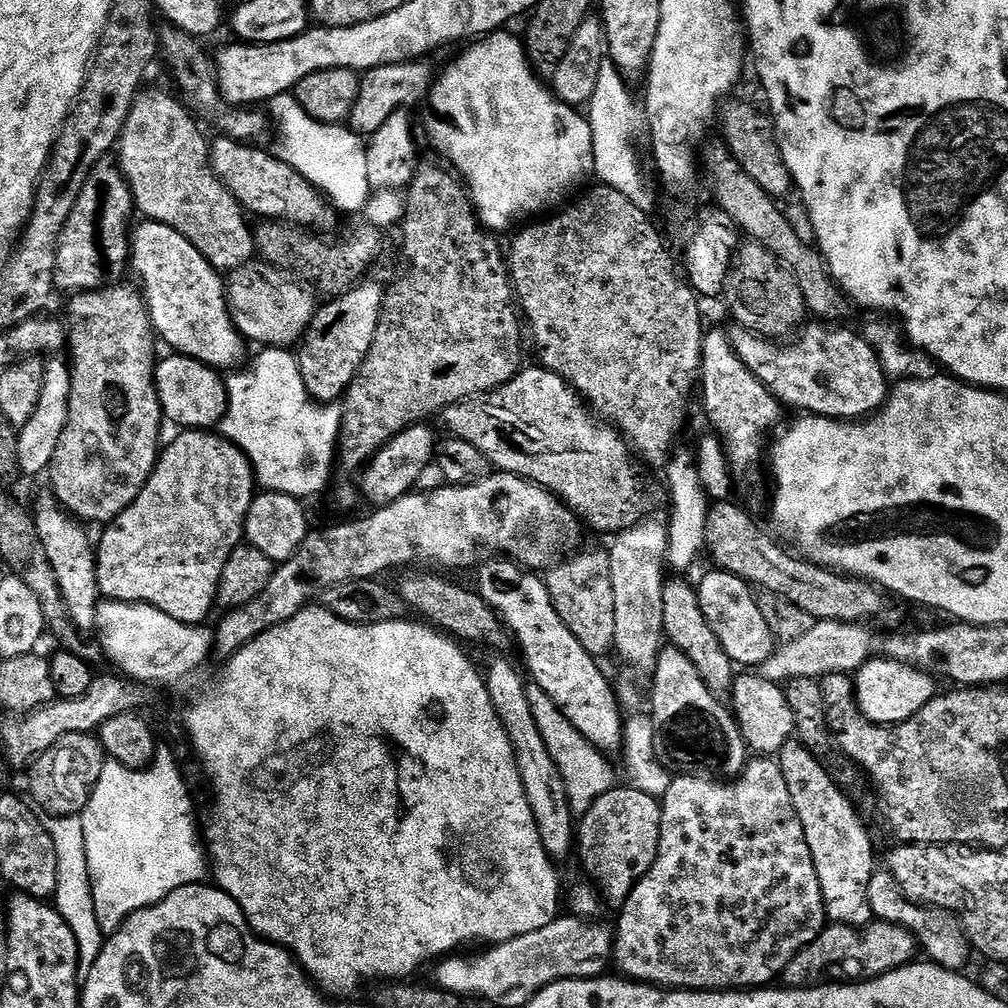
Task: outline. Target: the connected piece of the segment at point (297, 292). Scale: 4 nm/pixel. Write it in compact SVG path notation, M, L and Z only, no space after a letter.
M264 262L243 264L241 268L231 269L229 276L226 280L226 303L230 319L245 341L257 346L287 349L308 331L310 322L316 317L318 300L308 293L311 291L307 287L281 271L270 270Z

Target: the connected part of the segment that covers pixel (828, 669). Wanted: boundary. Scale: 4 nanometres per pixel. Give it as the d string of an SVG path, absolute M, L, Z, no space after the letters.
M817 620L806 634L797 640L785 641L771 657L759 667L759 675L772 683L785 684L794 678L816 680L837 674L852 674L870 659L868 650L872 636L863 623Z

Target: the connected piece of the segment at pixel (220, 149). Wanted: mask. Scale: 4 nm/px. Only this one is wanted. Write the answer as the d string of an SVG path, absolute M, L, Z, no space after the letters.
M221 138L212 144L210 167L217 180L236 198L241 208L265 221L279 221L299 229L323 234L335 222L337 213L311 184L289 165L262 152L256 146L245 146L236 138Z

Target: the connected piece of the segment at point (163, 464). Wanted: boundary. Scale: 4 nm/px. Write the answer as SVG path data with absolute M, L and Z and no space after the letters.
M184 430L172 440L172 445L168 449L165 447L159 453L156 466L152 470L144 488L137 494L132 505L123 512L121 516L117 516L103 529L104 532L100 536L100 549L95 549L96 564L96 580L99 588L99 595L109 600L121 600L125 604L149 604L158 610L162 610L183 624L203 625L204 620L208 616L208 611L213 611L214 601L216 599L216 587L220 581L220 571L226 562L226 558L230 558L230 554L235 548L241 547L242 533L244 530L244 519L248 516L248 508L252 505L254 499L254 491L252 492L253 481L250 479L249 467L245 464L239 464L234 457L228 453L229 445L225 443L219 435L213 434L208 430Z

